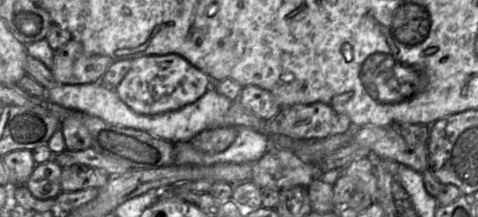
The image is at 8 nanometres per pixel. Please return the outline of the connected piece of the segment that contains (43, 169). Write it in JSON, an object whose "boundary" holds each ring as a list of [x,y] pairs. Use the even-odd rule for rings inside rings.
{"boundary":[[[53,160],[36,164],[25,187],[36,199],[55,199],[62,192],[62,170],[63,168]]]}

